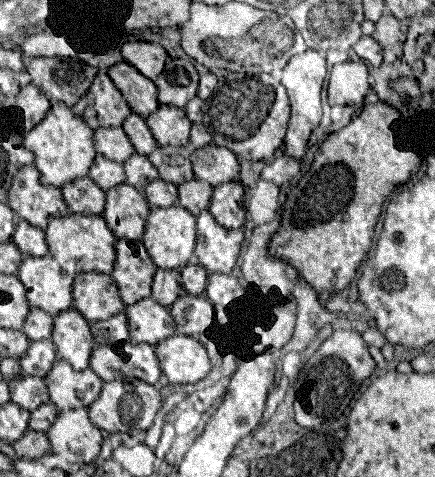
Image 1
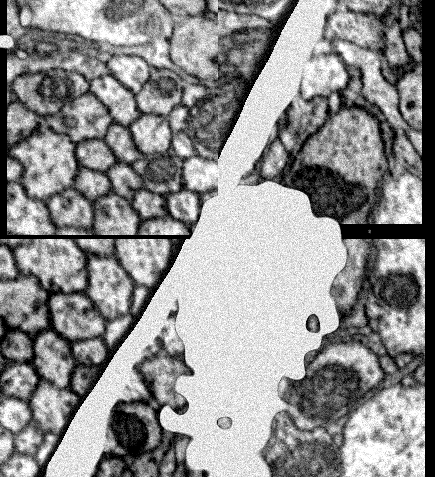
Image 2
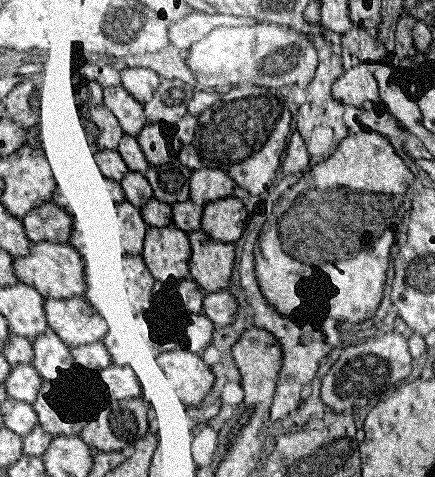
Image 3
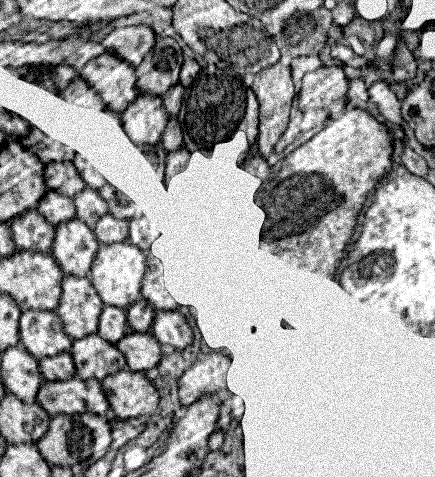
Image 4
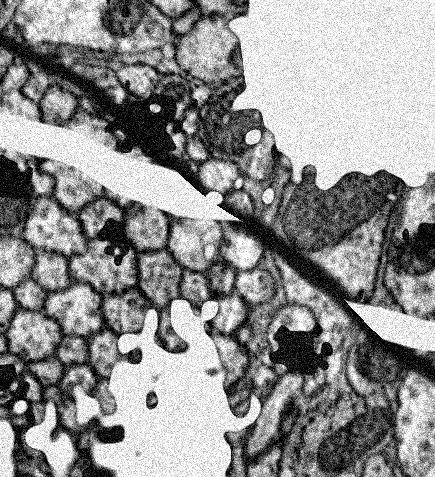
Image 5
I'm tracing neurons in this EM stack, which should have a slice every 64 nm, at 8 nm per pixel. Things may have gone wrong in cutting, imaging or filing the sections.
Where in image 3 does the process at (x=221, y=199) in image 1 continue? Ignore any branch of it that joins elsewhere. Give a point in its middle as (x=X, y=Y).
(x=223, y=219)

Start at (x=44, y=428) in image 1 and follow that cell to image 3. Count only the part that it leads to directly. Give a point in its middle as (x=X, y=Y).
(x=37, y=443)

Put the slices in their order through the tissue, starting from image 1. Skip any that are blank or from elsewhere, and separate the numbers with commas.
1, 4, 2, 5, 3

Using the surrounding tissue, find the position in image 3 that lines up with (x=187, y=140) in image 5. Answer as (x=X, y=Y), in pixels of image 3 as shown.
(x=183, y=146)

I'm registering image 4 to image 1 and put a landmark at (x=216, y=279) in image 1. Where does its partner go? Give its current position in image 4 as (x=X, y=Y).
(x=165, y=317)

